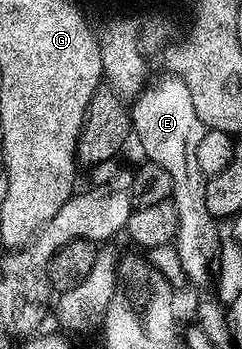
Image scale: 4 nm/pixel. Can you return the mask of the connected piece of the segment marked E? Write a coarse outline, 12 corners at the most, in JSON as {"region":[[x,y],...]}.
{"region":[[148,79],[134,139],[173,178],[173,245],[185,276],[212,275],[217,220],[197,146],[208,129],[189,86]]}

